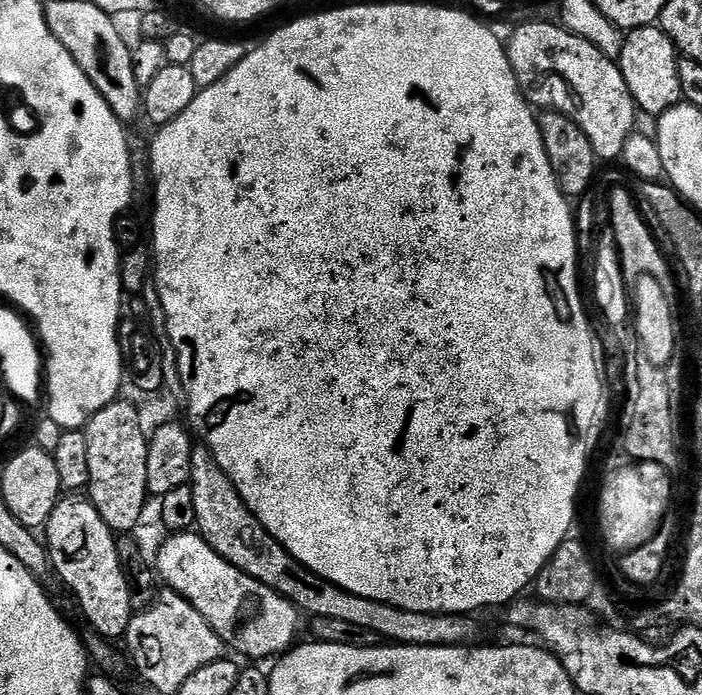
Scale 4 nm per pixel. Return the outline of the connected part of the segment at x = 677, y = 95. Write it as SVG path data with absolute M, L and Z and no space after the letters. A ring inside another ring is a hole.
M647 24L641 28L633 28L624 37L624 46L620 51L619 65L622 70L622 78L626 78L626 86L634 98L637 109L651 118L659 118L666 114L674 106L678 106L684 100L682 90L682 78L680 77L680 61L682 57L676 51L676 43L664 33L663 28L656 24Z

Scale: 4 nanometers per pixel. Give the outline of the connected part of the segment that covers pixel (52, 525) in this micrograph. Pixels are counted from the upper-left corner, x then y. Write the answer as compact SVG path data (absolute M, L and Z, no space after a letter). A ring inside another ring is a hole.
M64 498L61 499L59 504L57 504L54 514L50 514L50 518L48 519L48 523L46 525L46 533L47 532L48 536L46 535L46 547L48 549L48 555L52 557L52 566L55 575L60 575L61 582L64 583L65 586L68 587L74 595L76 595L76 600L78 603L80 603L80 608L82 611L84 611L85 618L88 619L85 620L87 627L98 630L98 634L102 634L110 641L119 641L119 636L121 639L121 637L127 633L134 613L131 608L130 590L127 588L127 582L123 574L123 568L119 564L119 554L118 550L116 549L117 537L114 535L112 529L106 526L106 522L102 522L102 514L98 514L98 510L95 506L92 505L91 500L87 498Z

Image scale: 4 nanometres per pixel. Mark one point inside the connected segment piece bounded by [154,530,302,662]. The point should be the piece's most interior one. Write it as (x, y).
(254, 620)

